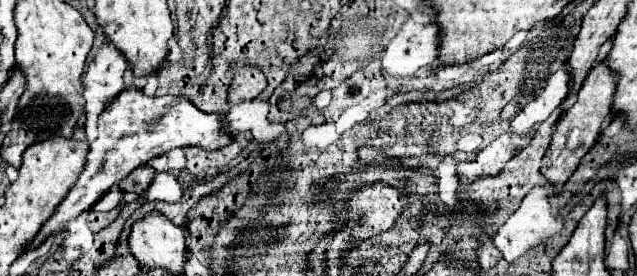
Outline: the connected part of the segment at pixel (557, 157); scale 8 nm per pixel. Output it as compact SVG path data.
M599 61L591 69L591 73L587 75L583 87L579 89L577 101L571 105L571 109L557 123L551 145L549 145L549 149L543 157L543 165L541 165L541 173L547 177L549 183L553 183L557 187L557 191L561 191L561 185L573 175L579 161L585 157L585 153L597 141L599 129L601 129L605 117L611 111L611 103L613 103L613 97L615 97L615 87L617 87L617 73L613 73L607 67L605 61Z

